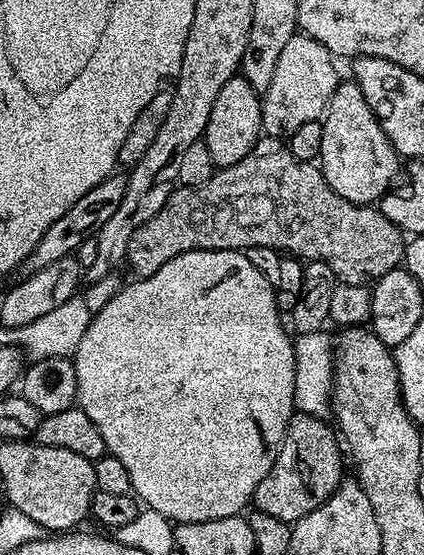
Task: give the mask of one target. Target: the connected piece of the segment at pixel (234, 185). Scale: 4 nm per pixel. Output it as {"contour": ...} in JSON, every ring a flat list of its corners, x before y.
{"contour":[[262,135,261,139,251,150,251,154,247,154,247,158,243,158,239,162,235,162,235,166,227,166,220,170,214,171,205,184,196,186,177,186,173,193,168,193,163,202,163,210,159,210,159,214,155,214,155,218,151,218,147,222,143,222,143,226,139,226,139,230,135,230,134,236,131,238,131,246,127,257,127,268,134,273,134,277,150,276,159,270,159,266,166,264,171,258,175,258,184,252,191,252,194,248,202,248,203,250,248,250,251,248,275,248,282,253,288,254,294,258,300,258,302,261,322,260,327,262,327,266,331,266,331,270,337,276,338,281,342,284,362,284,368,285,370,282,377,280,383,274,387,274,387,270,395,270,405,259,405,246,407,240,397,225,389,221,384,214,381,213,380,207,370,206,367,204,352,204,343,198,339,198,339,194,335,194,335,190,331,190,327,186,327,182,323,178,320,167,316,163,307,160,297,160,289,152,288,147,280,139,272,136]]}

